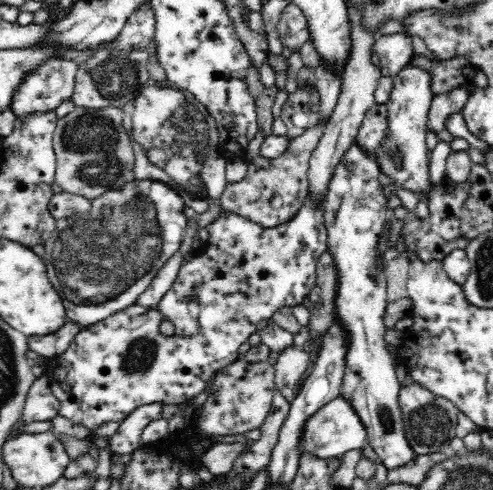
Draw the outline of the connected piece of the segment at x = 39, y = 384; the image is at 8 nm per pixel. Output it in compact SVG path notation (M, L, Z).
M40 376L32 384L28 392L21 416L22 422L42 422L42 420L51 420L59 415L60 403L56 396L48 388L48 382Z

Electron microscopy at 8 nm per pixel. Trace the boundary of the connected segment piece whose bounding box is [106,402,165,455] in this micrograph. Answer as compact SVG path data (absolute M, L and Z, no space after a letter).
M164 403L145 404L132 411L119 425L117 431L109 438L107 450L117 454L132 453L141 442L142 430L161 418Z

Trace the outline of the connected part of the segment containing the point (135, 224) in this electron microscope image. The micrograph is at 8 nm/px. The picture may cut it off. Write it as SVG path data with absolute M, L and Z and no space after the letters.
M134 179L121 189L93 198L90 212L57 219L50 240L42 244L44 256L41 260L45 262L47 276L63 302L67 321L86 328L133 306L160 268L180 250L184 237L188 236L189 220L184 215L184 206L176 189L165 182Z

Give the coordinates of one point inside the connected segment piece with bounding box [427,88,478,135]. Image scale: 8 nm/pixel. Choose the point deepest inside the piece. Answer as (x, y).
(443, 105)

